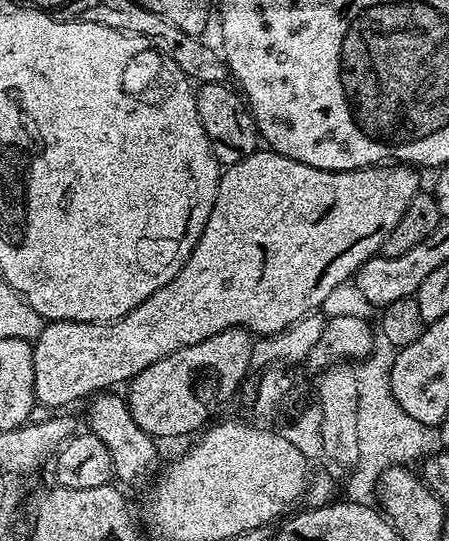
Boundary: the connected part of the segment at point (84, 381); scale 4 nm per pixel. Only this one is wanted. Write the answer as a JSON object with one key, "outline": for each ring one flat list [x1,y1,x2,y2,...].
{"outline":[[263,147,254,153,250,153,245,159,241,159,235,165,226,166,222,170,215,202,211,208,209,219,201,231,199,241,193,247,189,259,177,271,177,275,165,287,153,291,149,299,145,299,133,311,129,311,123,317,115,321,96,323,93,321,48,321,44,324,42,331,33,342,33,387,35,388,35,401,43,405,67,405,70,401,79,401,90,398,96,391,107,391,111,385,122,386,130,382,131,378,137,376,149,363,177,351,181,347,189,347,193,343,201,343,206,337,220,333,223,329,238,327,246,329,252,335,270,335,279,333,283,329,297,323,303,317,310,317,316,311,322,310,329,291,338,284,351,281,355,272,368,257,378,254,383,247,383,241,397,227,401,215,405,215,405,207,409,207,415,194,420,192,419,177,414,168,402,163,380,163,370,165,364,169,350,169,349,171,325,171,317,167,309,167,297,159,289,159,280,153,272,153,270,149]]}

